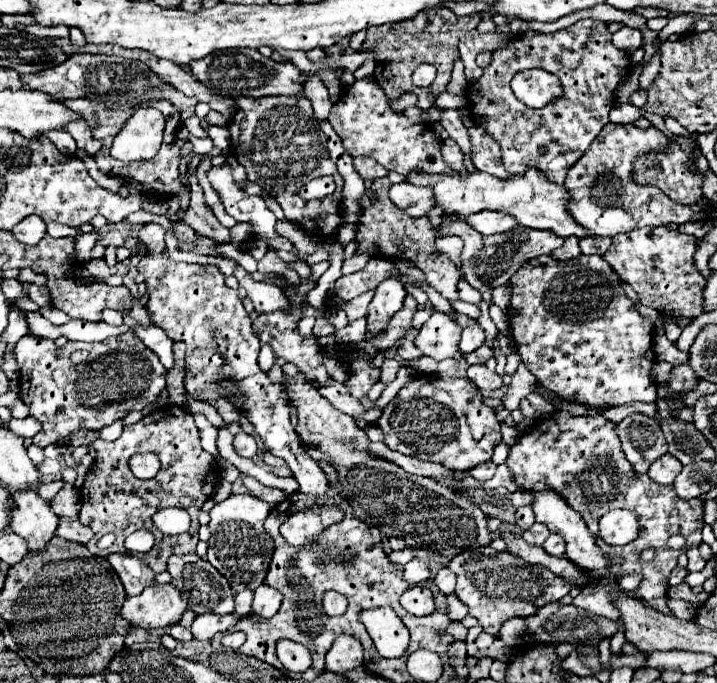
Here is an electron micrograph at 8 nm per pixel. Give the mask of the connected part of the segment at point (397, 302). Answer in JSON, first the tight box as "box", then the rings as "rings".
{"box":[365,279,405,337],"rings":[[[387,279],[377,287],[377,293],[369,303],[369,311],[365,317],[367,333],[371,337],[377,337],[387,329],[391,317],[401,309],[403,299],[405,299],[405,289],[395,279]]]}

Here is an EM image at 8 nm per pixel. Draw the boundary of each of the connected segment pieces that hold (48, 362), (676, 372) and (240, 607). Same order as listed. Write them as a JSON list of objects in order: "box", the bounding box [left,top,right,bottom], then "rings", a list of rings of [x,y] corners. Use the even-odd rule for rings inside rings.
[{"box":[15,333,165,447],"rings":[[[123,333],[119,337],[105,339],[103,343],[73,343],[69,341],[65,347],[57,349],[55,341],[41,339],[33,335],[25,335],[15,347],[17,363],[21,367],[21,387],[19,397],[29,407],[31,417],[39,419],[43,429],[39,435],[33,437],[33,443],[39,447],[47,445],[69,445],[69,439],[79,429],[93,429],[99,431],[101,427],[111,425],[117,419],[123,419],[131,411],[141,411],[149,403],[155,403],[159,393],[165,389],[165,367],[161,365],[159,357],[145,347],[145,343],[135,333]],[[77,349],[89,349],[89,361],[75,365],[69,355]]]},{"box":[669,365,697,393],"rings":[[[679,365],[673,367],[671,371],[671,379],[669,379],[669,387],[675,393],[683,393],[683,391],[695,391],[697,389],[697,375],[693,373],[693,369],[689,365]]]},{"box":[235,589,253,617],"rings":[[[249,589],[239,591],[239,593],[235,595],[235,613],[237,613],[239,617],[251,615],[251,613],[253,613],[251,603],[253,603],[253,591],[249,591]]]}]

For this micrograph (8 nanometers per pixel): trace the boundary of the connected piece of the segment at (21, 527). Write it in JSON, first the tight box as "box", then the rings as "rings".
{"box":[11,489,59,551],"rings":[[[31,489],[13,491],[11,499],[15,505],[11,511],[11,529],[29,543],[31,551],[41,551],[55,535],[59,517],[51,511],[49,503]]]}

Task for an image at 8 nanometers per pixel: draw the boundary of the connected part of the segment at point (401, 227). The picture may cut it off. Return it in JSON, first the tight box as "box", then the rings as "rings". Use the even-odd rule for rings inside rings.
{"box":[355,179,483,299],"rings":[[[377,179],[373,181],[373,185],[365,191],[365,195],[361,197],[359,205],[361,205],[361,217],[357,221],[357,235],[355,241],[357,245],[357,253],[365,253],[371,257],[383,257],[383,259],[405,259],[411,261],[417,269],[421,269],[425,273],[427,283],[437,289],[443,297],[457,299],[457,281],[461,279],[455,263],[451,263],[451,259],[437,251],[435,247],[435,239],[437,237],[445,237],[445,235],[459,235],[465,241],[465,247],[461,253],[461,261],[471,259],[471,255],[475,253],[475,249],[479,249],[483,243],[483,235],[477,233],[475,229],[471,229],[469,225],[465,225],[465,221],[445,221],[439,227],[433,227],[429,217],[411,217],[407,213],[403,213],[391,199],[389,199],[389,179]],[[371,197],[377,197],[375,201],[371,201]]]}

